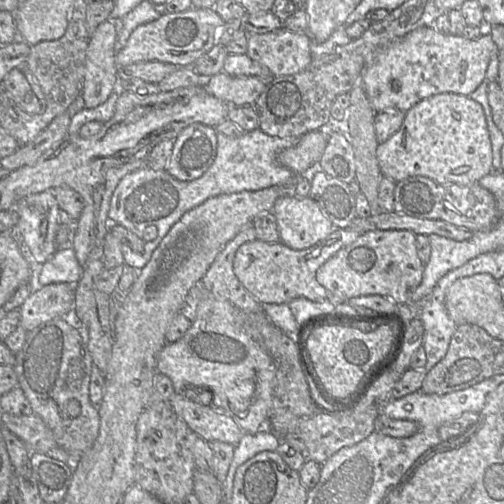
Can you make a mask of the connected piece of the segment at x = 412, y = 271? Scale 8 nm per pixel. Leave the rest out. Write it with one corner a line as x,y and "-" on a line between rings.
408,230
368,231
352,244
341,248
316,273
320,285
336,299
381,295
397,305
411,301
413,291
420,285
425,265
417,254
416,234

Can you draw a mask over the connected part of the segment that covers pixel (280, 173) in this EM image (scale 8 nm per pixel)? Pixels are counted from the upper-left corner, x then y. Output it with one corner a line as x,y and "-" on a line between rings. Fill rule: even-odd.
257,128
244,132
238,138
216,132
216,139
216,155
212,164
201,177
195,180
179,181
165,170
154,171
146,165
128,173
120,180
111,197
109,221
123,226
143,242
142,253
136,253
122,244
121,252
125,266
140,271
147,264
163,237
182,215
209,198
294,183
294,173
277,162
277,155
283,149
296,145
299,138
270,136
-
147,226
157,228
158,236
152,241
145,241
143,238
144,229

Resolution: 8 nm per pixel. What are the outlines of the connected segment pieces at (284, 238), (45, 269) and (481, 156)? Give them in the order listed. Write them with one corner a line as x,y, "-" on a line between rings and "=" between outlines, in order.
284,195
276,200
271,212
277,221
280,242
293,250
309,248
336,230
310,197
=
72,247
58,249
44,264
36,281
37,286
65,283
74,286
83,275
=
443,93
426,98
408,110
401,128
387,141
380,143
376,151
383,177
394,182
412,176
427,177
439,184
463,186
479,183
493,172
492,144
484,110
468,96

